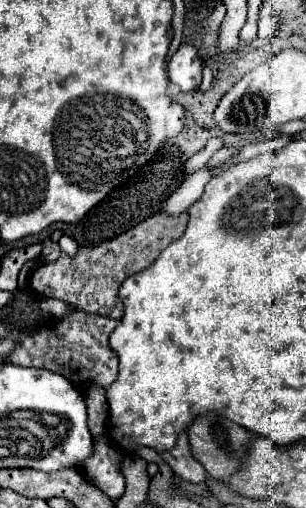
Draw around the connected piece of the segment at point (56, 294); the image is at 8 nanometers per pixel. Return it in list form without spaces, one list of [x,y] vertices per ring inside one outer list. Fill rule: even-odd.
[[[158,212],[132,230],[100,246],[78,246],[76,256],[68,256],[62,252],[56,262],[46,262],[32,272],[30,286],[42,298],[58,298],[70,306],[78,306],[78,310],[86,310],[88,314],[102,314],[106,318],[118,320],[124,314],[122,302],[118,300],[118,288],[122,286],[122,282],[128,276],[148,268],[170,242],[180,238],[186,222],[188,212],[182,212],[178,216]]]

